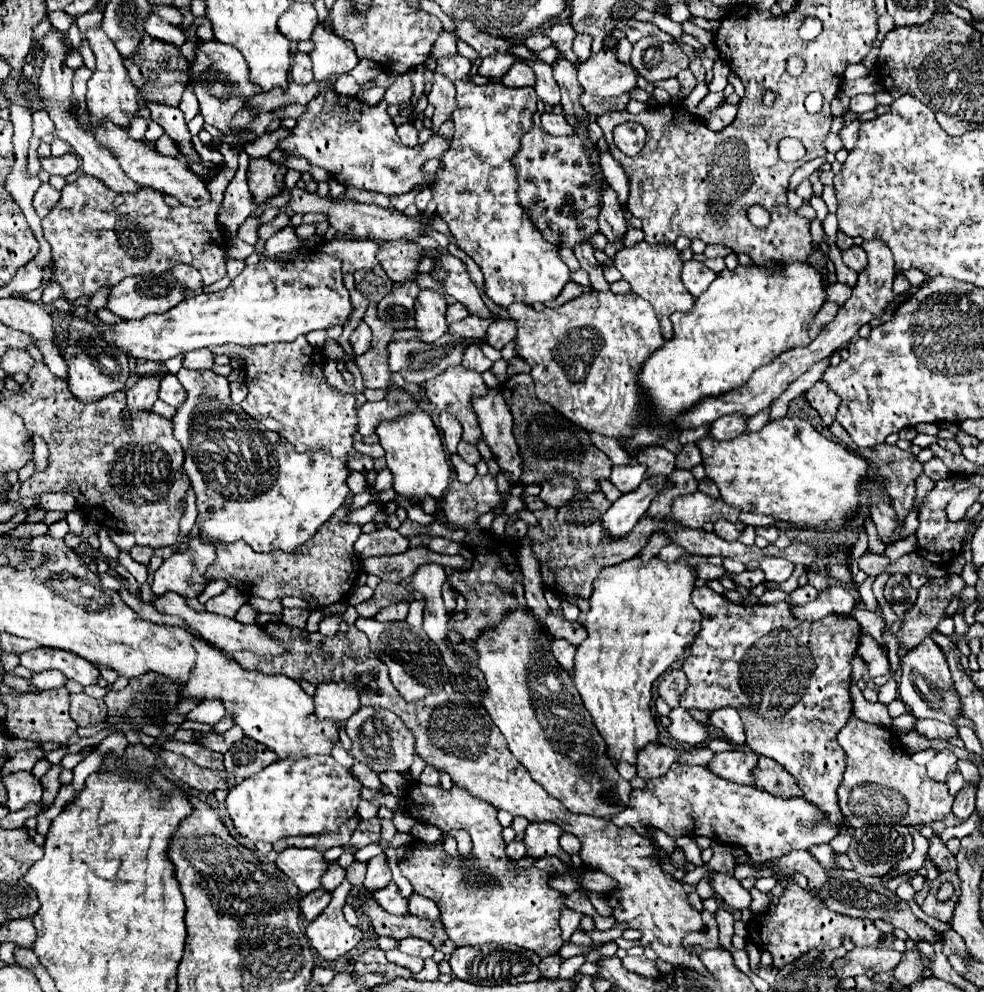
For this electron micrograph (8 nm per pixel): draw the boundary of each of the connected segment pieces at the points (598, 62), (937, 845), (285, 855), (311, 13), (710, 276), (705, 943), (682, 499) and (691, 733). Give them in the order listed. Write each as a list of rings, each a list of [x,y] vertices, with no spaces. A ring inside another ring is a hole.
[[[600,50],[578,66],[578,82],[584,92],[594,96],[620,96],[638,84],[638,76],[630,64],[616,58],[614,50]]]
[[[922,826],[920,832],[930,840],[930,850],[928,850],[928,860],[938,868],[938,872],[956,872],[958,862],[954,854],[942,844],[942,840],[932,832],[930,826]]]
[[[286,848],[278,854],[276,866],[298,886],[302,894],[310,894],[320,888],[320,878],[324,876],[328,864],[322,852],[312,848]]]
[[[292,4],[284,16],[280,16],[278,20],[278,30],[288,38],[288,40],[294,40],[294,42],[300,42],[300,40],[310,40],[312,36],[312,30],[316,28],[318,24],[318,18],[316,18],[316,10],[312,4]]]
[[[696,260],[684,262],[682,284],[688,288],[688,292],[694,298],[698,298],[712,284],[714,278],[716,278],[716,274],[710,268],[706,268],[704,262],[696,262]]]
[[[716,920],[715,923],[710,923],[710,928],[707,934],[690,932],[685,936],[683,944],[686,948],[694,946],[699,950],[722,948],[718,938],[718,925]]]
[[[702,492],[678,496],[672,502],[672,520],[676,520],[676,524],[686,524],[688,528],[700,528],[704,522],[716,522],[720,518],[726,518],[728,522],[738,522],[738,514],[740,510],[724,504],[722,498],[710,498]]]
[[[672,708],[670,714],[670,726],[668,726],[668,734],[680,742],[680,744],[688,744],[688,746],[698,746],[704,744],[710,736],[706,732],[706,726],[692,720],[692,716],[688,714],[688,710],[684,708]]]

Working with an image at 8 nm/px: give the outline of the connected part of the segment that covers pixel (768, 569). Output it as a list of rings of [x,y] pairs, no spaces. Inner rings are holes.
[[[764,558],[764,560],[760,562],[760,568],[764,570],[768,582],[780,584],[780,582],[784,582],[784,580],[790,578],[790,574],[792,574],[792,570],[794,570],[794,564],[790,564],[790,562],[784,560],[784,558]]]

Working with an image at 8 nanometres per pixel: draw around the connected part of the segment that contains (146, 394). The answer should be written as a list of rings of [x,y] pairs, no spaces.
[[[150,374],[150,376],[142,376],[126,394],[126,402],[128,402],[128,408],[134,408],[134,410],[142,410],[142,408],[148,408],[152,406],[156,400],[158,400],[158,390],[160,390],[160,376],[156,374]]]

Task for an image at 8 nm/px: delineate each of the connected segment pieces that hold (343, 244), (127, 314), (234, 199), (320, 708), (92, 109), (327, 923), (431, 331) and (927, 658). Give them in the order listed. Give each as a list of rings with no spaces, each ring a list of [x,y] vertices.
[[[332,240],[320,246],[322,252],[336,256],[342,262],[342,272],[356,272],[356,270],[372,270],[378,264],[376,252],[378,244],[372,240]]]
[[[164,272],[164,274],[154,274],[154,276],[148,274],[148,276],[124,278],[118,286],[112,288],[106,308],[120,318],[140,318],[140,316],[148,316],[148,314],[168,312],[170,308],[174,308],[182,300],[186,300],[184,286],[174,280],[172,272]]]
[[[241,150],[238,158],[238,170],[224,192],[224,202],[220,204],[218,224],[220,224],[222,232],[228,234],[228,238],[234,238],[240,224],[256,212],[256,202],[252,200],[252,194],[246,184],[248,160],[250,160],[250,156]]]
[[[344,682],[320,684],[316,688],[314,704],[316,704],[318,720],[326,720],[326,718],[348,720],[362,706],[356,686],[344,684]]]
[[[90,28],[86,36],[88,36],[88,44],[96,56],[96,70],[94,70],[92,78],[88,80],[88,92],[86,92],[86,108],[90,112],[90,120],[96,128],[102,124],[102,120],[110,120],[118,128],[128,130],[132,118],[140,110],[138,90],[128,80],[128,72],[122,64],[122,56],[116,50],[116,46],[112,44],[112,40],[102,32],[102,28]]]
[[[344,880],[332,894],[332,902],[326,906],[326,910],[306,928],[306,936],[310,938],[312,946],[326,960],[336,960],[344,956],[362,940],[362,930],[350,926],[342,914],[342,906],[350,890],[352,884]]]
[[[420,290],[416,298],[416,330],[420,332],[418,340],[432,344],[448,332],[448,322],[444,320],[446,300],[434,290]]]
[[[926,638],[916,648],[906,652],[906,656],[900,660],[900,666],[902,666],[902,678],[898,694],[902,702],[910,708],[910,712],[916,718],[932,718],[932,720],[944,720],[946,724],[954,724],[954,720],[960,716],[960,700],[952,686],[944,652],[940,652],[940,648],[936,648],[936,644],[930,638]]]

